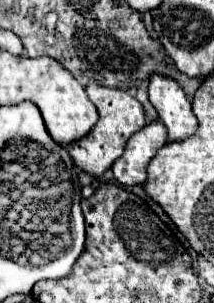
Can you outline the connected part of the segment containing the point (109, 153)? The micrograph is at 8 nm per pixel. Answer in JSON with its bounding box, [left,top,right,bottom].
[67,84,145,176]

